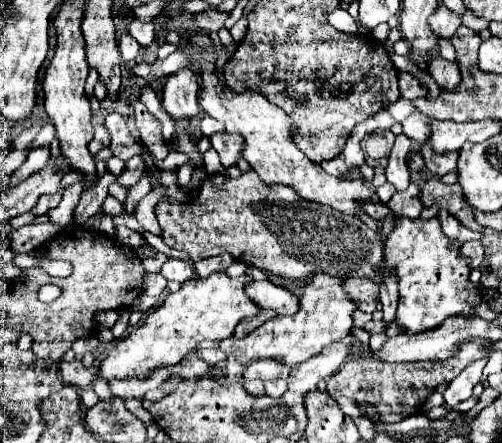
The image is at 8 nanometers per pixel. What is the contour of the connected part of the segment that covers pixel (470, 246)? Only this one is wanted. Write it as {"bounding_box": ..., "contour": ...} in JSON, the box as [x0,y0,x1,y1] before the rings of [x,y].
{"bounding_box":[461,240,485,268],"contour":[[[469,240],[461,246],[461,254],[471,258],[471,268],[479,268],[479,264],[485,256],[485,250],[483,250],[483,244],[479,240]]]}

